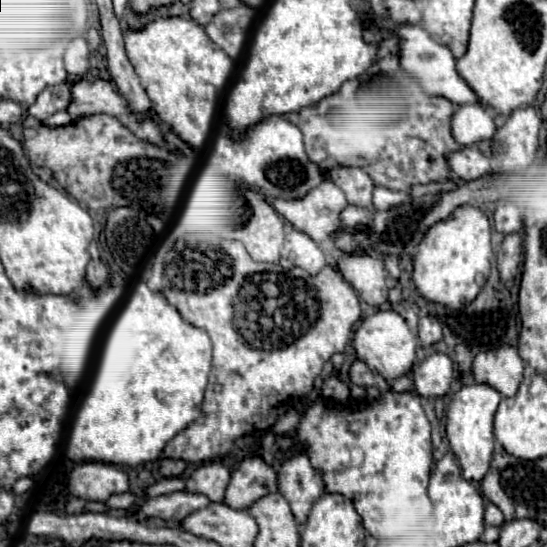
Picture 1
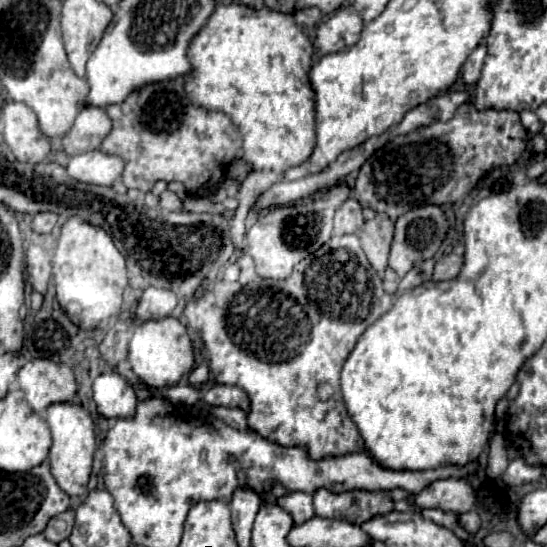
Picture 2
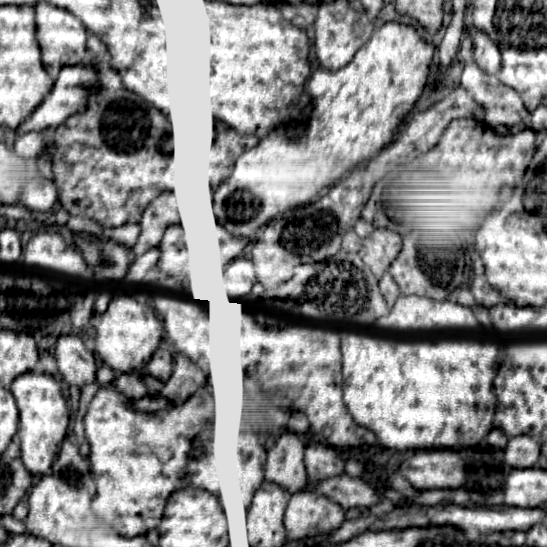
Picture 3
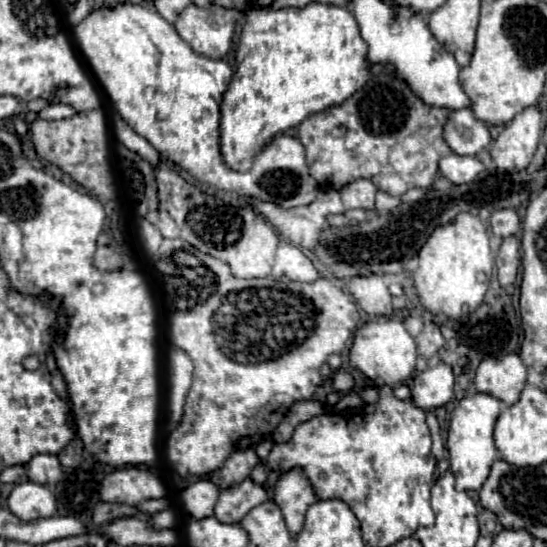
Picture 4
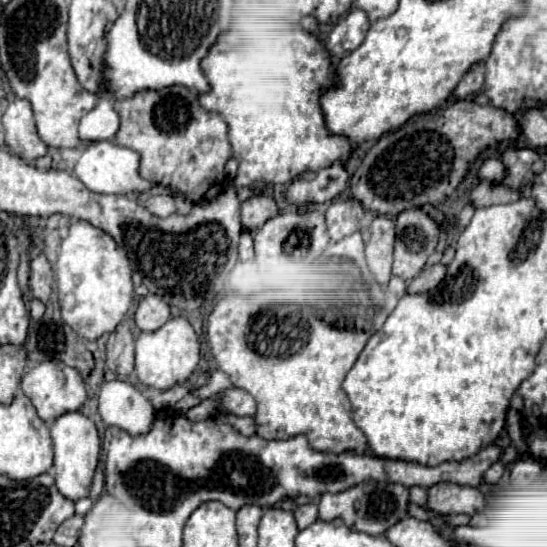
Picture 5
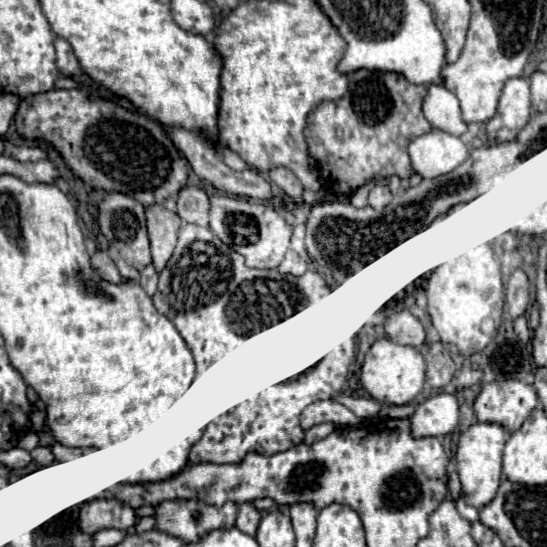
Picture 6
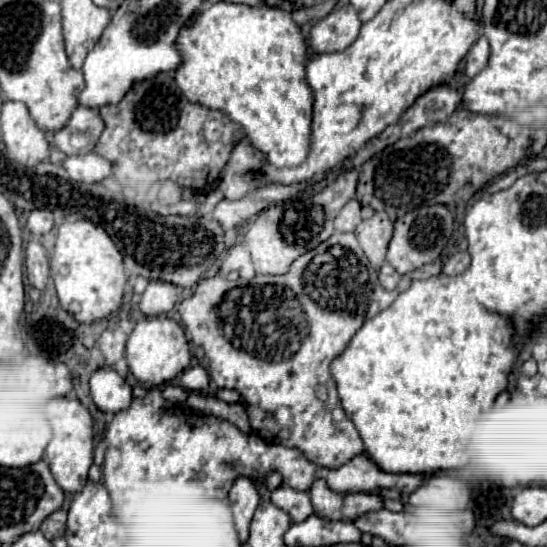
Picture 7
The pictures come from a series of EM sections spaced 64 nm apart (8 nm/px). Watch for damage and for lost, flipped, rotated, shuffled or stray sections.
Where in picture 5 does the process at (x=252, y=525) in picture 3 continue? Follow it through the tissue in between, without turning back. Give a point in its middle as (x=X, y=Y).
(x=277, y=530)

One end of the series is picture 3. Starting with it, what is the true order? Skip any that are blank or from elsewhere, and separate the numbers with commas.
3, 1, 4, 7, 2, 6, 5

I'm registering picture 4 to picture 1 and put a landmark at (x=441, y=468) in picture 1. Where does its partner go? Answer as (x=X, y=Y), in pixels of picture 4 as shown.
(x=443, y=474)

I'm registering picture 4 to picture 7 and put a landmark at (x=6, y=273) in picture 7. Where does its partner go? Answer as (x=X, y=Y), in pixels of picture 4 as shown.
(x=537, y=274)

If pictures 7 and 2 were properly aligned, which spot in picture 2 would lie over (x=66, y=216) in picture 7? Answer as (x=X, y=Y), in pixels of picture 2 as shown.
(x=66, y=216)

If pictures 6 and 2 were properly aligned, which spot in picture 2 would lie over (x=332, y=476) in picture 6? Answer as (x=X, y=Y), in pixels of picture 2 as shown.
(x=217, y=471)

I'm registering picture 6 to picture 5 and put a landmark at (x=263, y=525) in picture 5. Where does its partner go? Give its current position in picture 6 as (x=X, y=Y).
(x=286, y=531)

